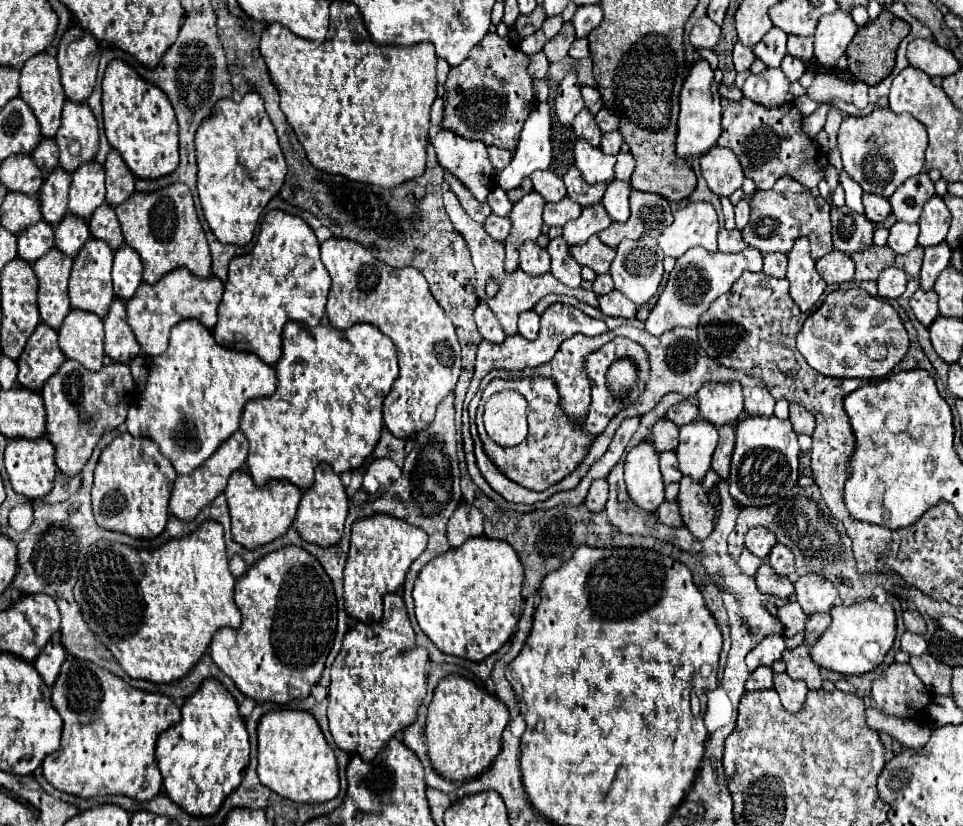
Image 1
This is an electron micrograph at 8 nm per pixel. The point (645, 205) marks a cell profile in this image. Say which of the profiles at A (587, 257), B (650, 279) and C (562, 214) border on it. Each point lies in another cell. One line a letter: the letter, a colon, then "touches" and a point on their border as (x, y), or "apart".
A: touches (605, 243)
B: touches (635, 239)
C: apart

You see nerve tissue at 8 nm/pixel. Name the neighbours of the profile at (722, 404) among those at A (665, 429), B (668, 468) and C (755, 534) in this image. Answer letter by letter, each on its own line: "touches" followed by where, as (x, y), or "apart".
A: apart
B: apart
C: apart

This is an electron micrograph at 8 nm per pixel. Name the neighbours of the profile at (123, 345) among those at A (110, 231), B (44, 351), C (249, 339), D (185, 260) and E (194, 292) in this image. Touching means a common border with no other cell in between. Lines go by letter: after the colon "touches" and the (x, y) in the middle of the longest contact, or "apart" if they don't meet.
A: apart
B: apart
C: apart
D: apart
E: touches (131, 329)

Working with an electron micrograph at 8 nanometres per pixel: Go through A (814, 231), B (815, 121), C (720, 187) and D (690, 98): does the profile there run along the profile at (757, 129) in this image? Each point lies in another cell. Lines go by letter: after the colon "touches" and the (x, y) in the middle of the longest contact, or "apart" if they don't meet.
A: touches (790, 177)
B: touches (804, 131)
C: touches (735, 156)
D: touches (721, 120)

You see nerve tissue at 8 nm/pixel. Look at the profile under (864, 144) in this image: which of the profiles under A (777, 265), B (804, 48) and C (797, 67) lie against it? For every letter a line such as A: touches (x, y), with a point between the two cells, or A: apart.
A: apart
B: apart
C: apart

